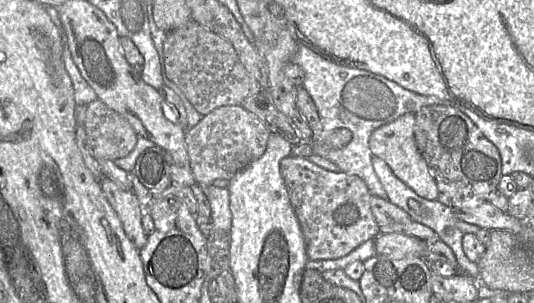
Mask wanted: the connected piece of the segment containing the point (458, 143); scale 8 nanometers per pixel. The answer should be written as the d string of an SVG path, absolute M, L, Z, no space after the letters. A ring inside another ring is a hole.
M453 106L424 107L415 116L415 142L435 178L437 200L450 208L488 200L503 176L501 157L496 146L466 114Z

